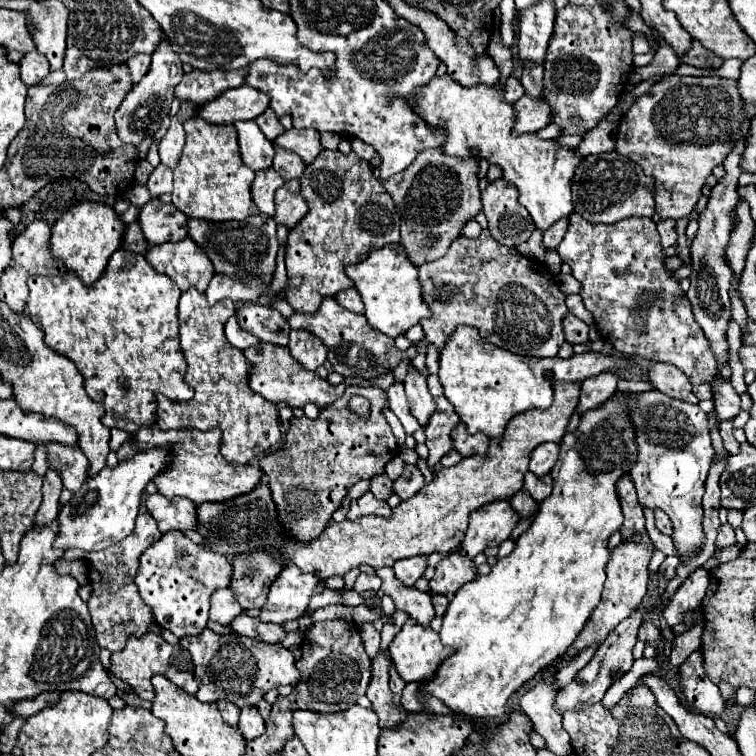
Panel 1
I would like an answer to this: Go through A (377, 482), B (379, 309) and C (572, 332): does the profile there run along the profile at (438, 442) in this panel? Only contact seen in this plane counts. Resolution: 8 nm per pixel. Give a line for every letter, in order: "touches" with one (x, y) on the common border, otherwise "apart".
A: apart
B: apart
C: apart

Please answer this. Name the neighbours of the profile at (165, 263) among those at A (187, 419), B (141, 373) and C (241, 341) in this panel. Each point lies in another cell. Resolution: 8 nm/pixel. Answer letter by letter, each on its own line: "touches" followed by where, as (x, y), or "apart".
A: touches (196, 289)
B: touches (162, 273)
C: apart

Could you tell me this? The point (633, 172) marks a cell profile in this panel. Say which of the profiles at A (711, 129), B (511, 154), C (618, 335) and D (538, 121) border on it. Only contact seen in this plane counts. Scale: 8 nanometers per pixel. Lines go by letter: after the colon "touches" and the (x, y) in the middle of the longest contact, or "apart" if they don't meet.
A: touches (644, 173)
B: touches (572, 182)
C: touches (609, 223)
D: apart

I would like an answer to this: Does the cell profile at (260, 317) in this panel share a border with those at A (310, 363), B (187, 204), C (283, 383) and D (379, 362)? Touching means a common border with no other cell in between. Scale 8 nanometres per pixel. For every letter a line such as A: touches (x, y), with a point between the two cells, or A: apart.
A: touches (288, 337)
B: apart
C: touches (276, 344)
D: touches (288, 323)

